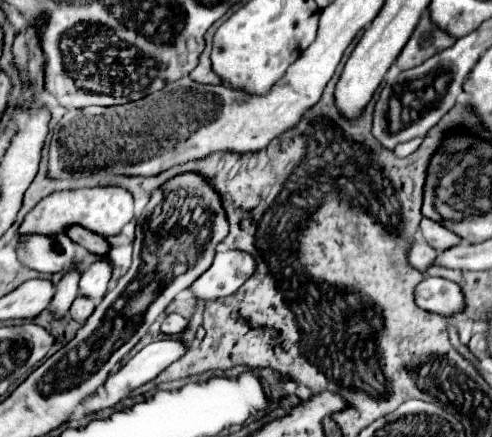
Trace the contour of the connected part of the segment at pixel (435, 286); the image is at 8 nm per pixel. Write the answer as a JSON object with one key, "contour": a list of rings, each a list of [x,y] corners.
{"contour":[[[424,278],[416,288],[416,304],[440,316],[456,316],[466,308],[460,286],[444,278]]]}

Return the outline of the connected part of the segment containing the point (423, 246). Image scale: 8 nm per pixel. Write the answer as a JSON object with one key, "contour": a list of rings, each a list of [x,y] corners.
{"contour":[[[416,240],[410,248],[410,264],[422,274],[434,264],[436,256],[438,256],[438,252],[434,248],[430,248],[424,240]]]}

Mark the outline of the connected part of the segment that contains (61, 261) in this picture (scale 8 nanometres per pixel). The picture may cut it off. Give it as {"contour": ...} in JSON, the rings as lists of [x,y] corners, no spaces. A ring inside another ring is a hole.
{"contour":[[[24,236],[16,242],[18,260],[44,274],[56,274],[76,264],[76,244],[68,236]]]}

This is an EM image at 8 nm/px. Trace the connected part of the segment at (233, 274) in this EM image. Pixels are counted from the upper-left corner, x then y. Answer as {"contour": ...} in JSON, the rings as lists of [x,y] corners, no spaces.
{"contour":[[[242,250],[216,252],[212,266],[190,286],[196,300],[216,300],[238,290],[250,272],[254,272],[254,258]]]}

